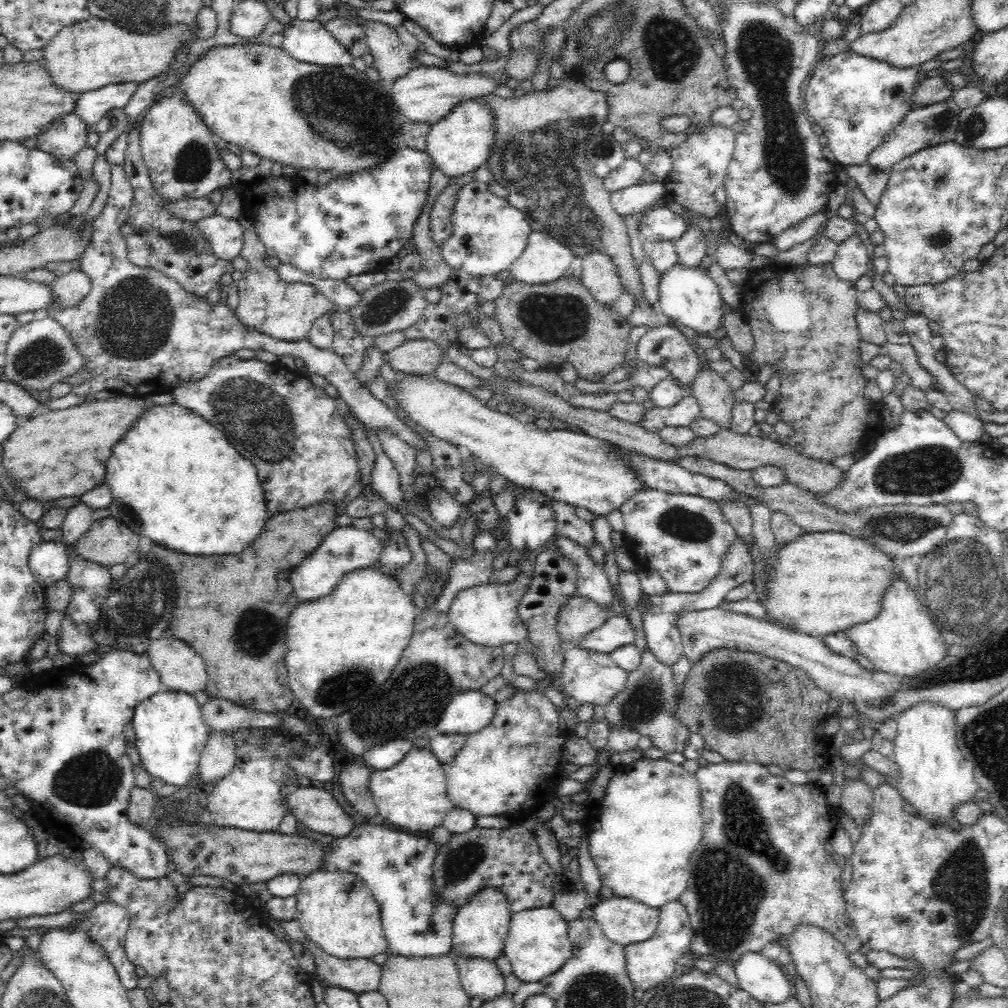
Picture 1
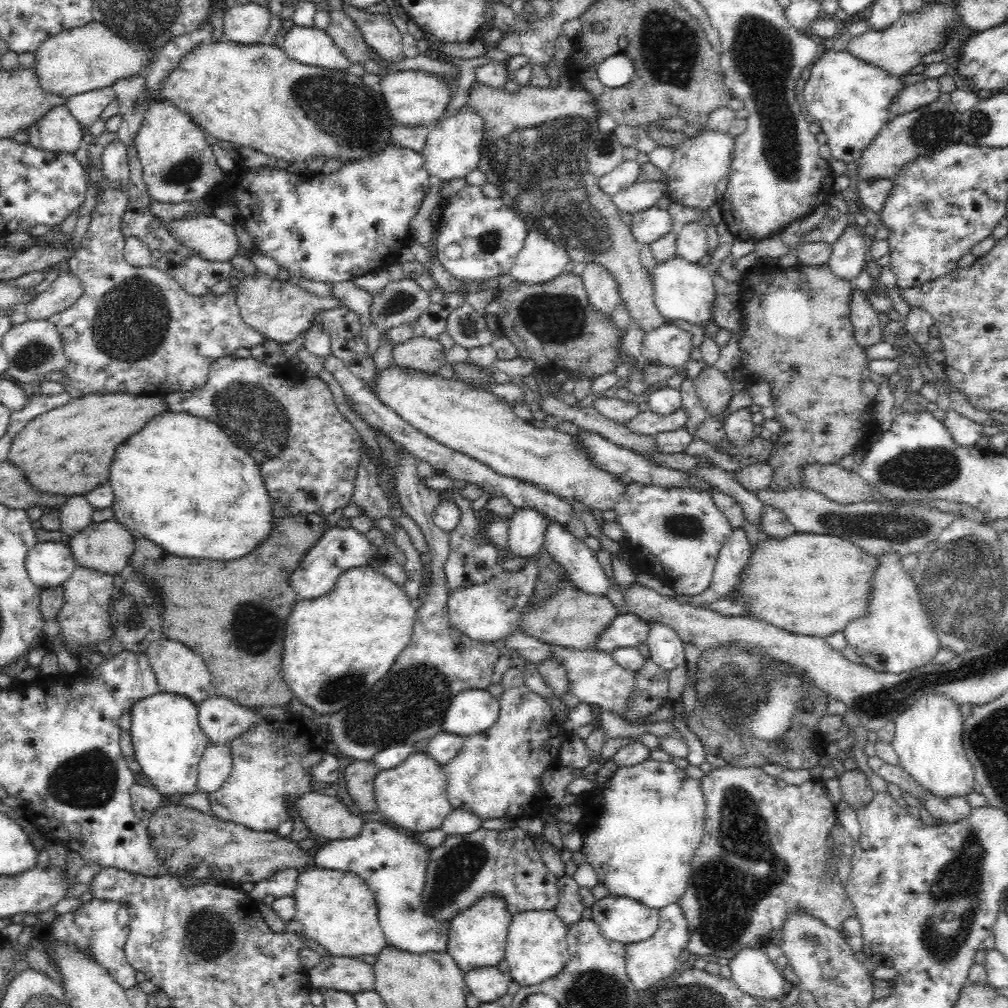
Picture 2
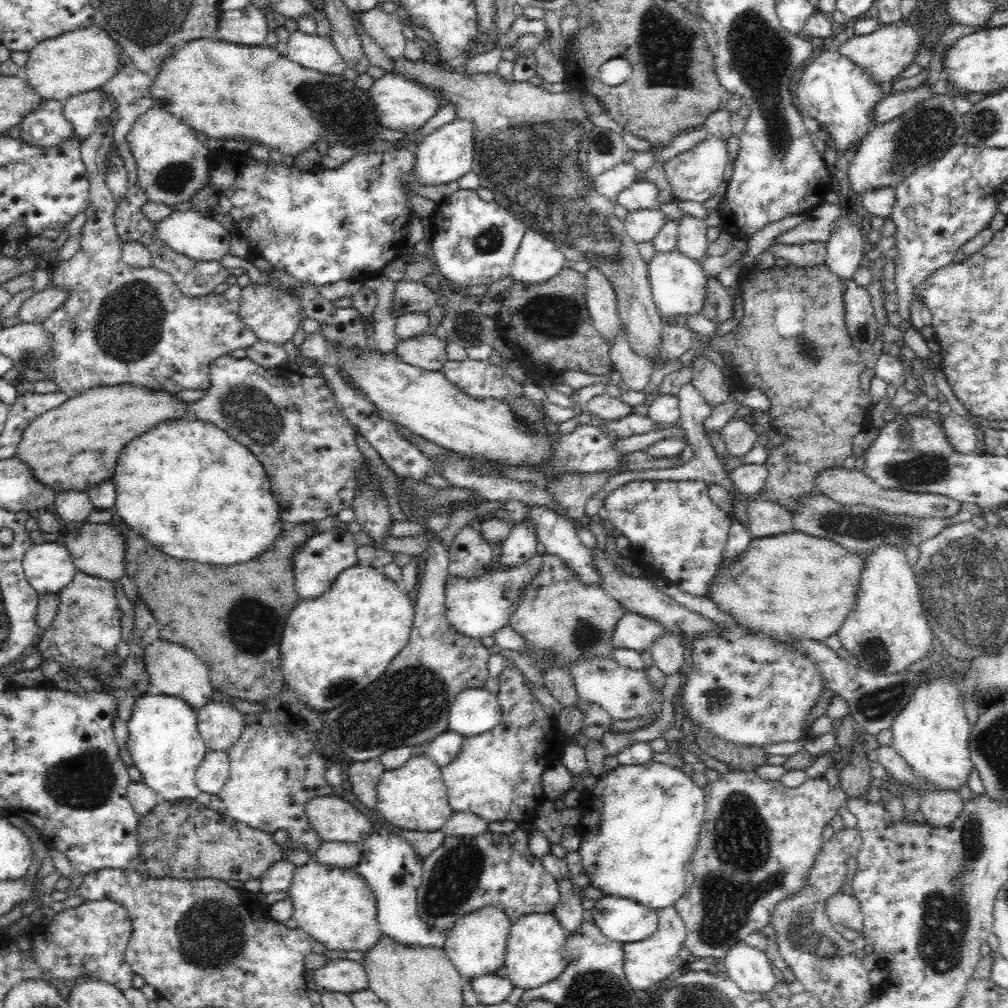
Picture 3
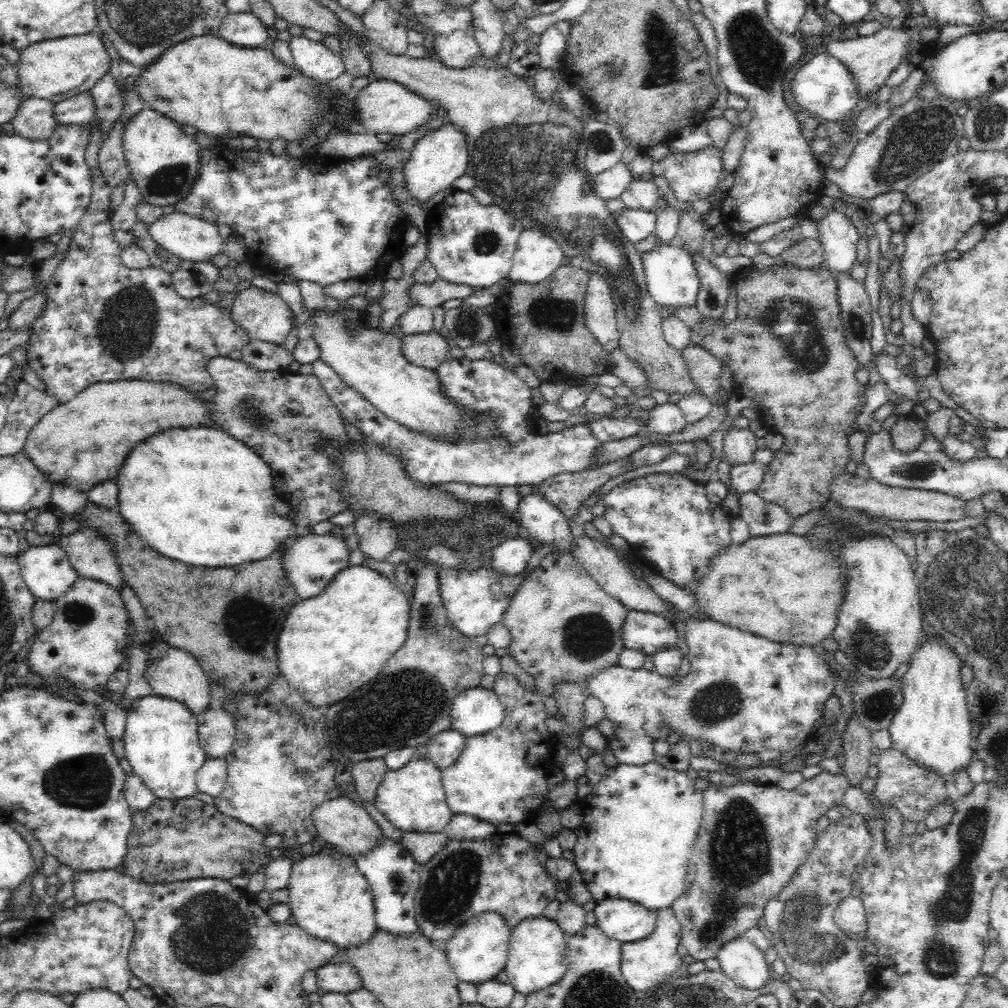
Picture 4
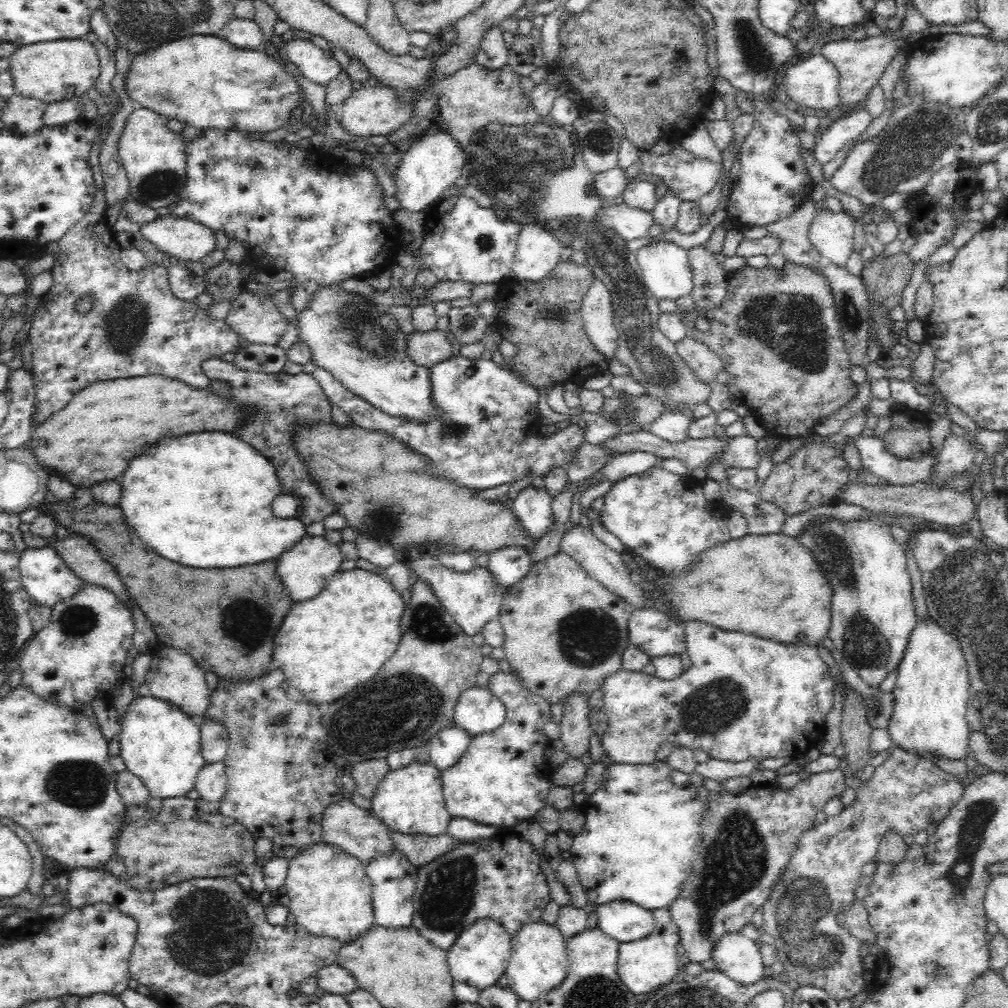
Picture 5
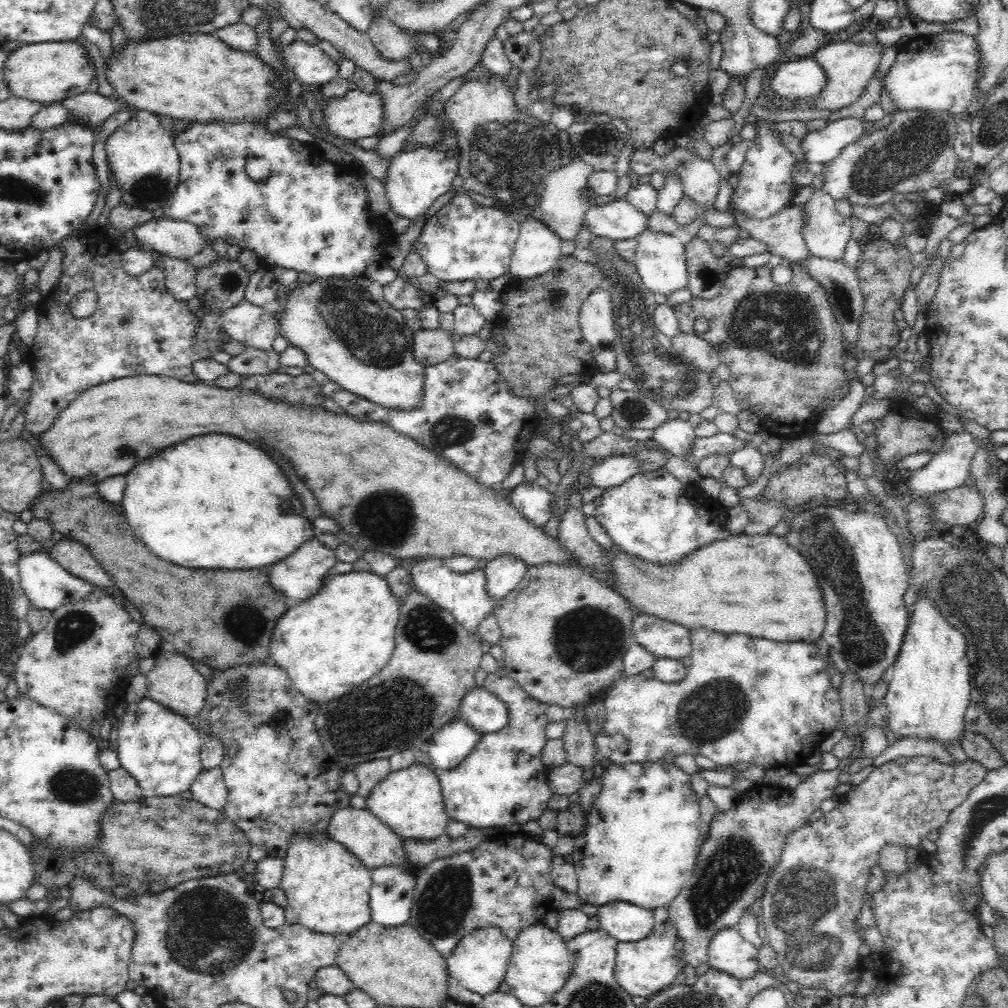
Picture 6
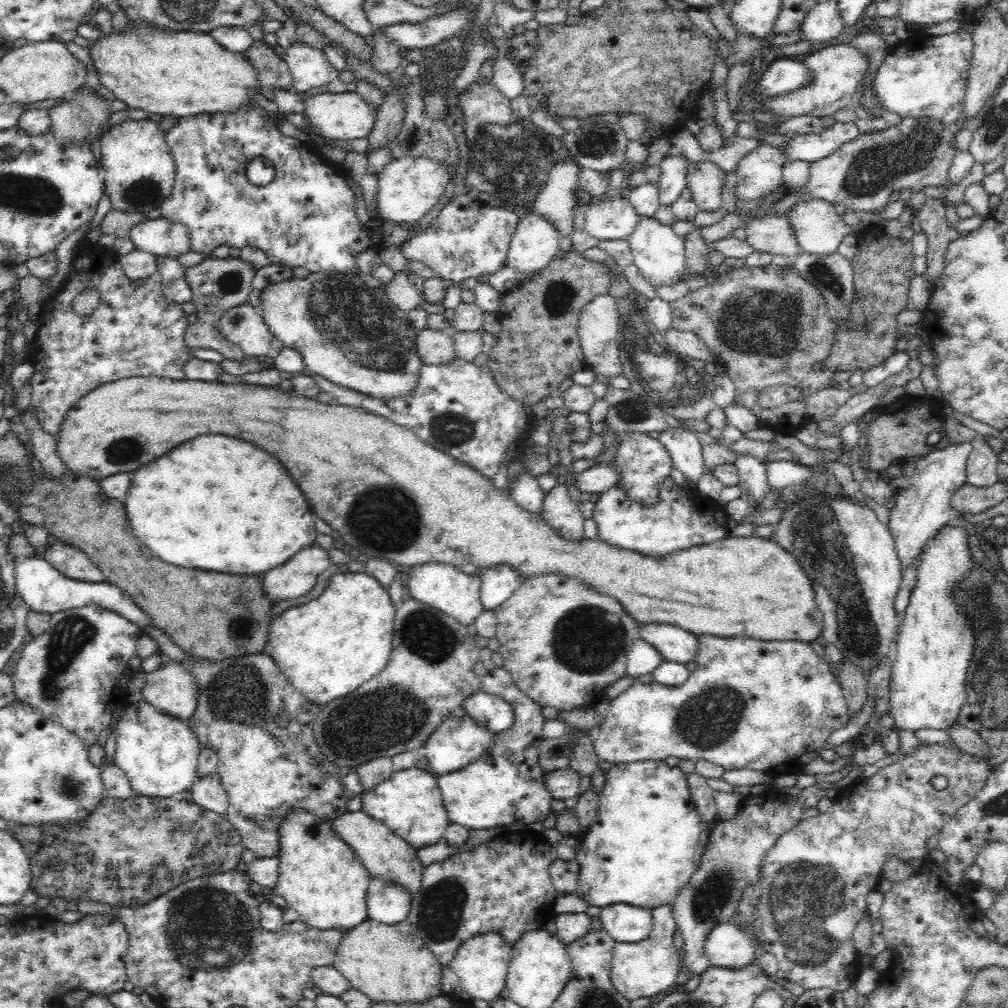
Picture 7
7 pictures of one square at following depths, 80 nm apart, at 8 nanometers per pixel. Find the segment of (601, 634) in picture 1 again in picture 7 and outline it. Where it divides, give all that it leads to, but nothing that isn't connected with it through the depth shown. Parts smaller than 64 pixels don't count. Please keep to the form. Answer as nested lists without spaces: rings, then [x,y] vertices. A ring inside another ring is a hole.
[[[650,623],[638,626],[640,636],[659,650],[664,661],[683,665],[694,661],[698,650],[695,634],[674,625]]]

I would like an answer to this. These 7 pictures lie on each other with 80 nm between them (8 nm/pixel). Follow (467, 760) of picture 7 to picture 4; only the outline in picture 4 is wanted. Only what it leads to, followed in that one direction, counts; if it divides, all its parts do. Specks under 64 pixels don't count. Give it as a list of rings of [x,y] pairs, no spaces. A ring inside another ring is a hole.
[[[443,730],[426,743],[427,758],[441,771],[452,766],[464,750],[467,737],[457,730]]]

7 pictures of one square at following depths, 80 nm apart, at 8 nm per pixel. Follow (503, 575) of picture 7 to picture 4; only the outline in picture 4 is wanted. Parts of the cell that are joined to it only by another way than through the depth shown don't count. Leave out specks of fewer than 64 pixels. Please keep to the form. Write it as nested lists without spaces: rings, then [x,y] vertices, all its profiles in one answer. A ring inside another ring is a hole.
[[[516,535],[492,549],[491,567],[500,575],[513,577],[528,572],[533,542]]]

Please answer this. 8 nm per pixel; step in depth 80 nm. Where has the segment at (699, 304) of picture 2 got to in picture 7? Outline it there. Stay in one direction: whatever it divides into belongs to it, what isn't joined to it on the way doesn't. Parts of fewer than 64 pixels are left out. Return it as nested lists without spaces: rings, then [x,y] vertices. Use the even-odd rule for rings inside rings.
[[[639,216],[638,224],[628,236],[628,247],[632,253],[632,261],[640,270],[640,274],[652,286],[672,284],[676,278],[684,274],[687,262],[685,259],[684,238],[676,235],[671,225],[660,223],[654,217]]]

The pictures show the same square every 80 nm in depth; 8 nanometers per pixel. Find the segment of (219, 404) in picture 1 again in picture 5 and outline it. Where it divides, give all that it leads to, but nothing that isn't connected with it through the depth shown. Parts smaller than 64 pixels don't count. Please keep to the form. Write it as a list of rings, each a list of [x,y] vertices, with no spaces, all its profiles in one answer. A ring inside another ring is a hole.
[[[215,357],[204,360],[201,370],[208,380],[222,380],[230,382],[233,394],[240,400],[252,400],[252,410],[258,408],[258,412],[252,416],[250,424],[238,430],[238,436],[252,444],[262,456],[272,460],[272,466],[276,468],[276,474],[280,478],[280,484],[284,490],[288,490],[292,496],[299,498],[300,513],[299,519],[307,525],[321,520],[334,513],[334,505],[328,501],[328,497],[322,495],[322,489],[316,487],[315,481],[307,474],[304,462],[300,461],[298,454],[292,447],[292,436],[294,424],[298,422],[327,422],[332,424],[331,403],[324,395],[322,387],[310,374],[304,372],[292,376],[278,372],[273,374],[262,374],[260,372],[243,372],[230,362],[223,362]]]

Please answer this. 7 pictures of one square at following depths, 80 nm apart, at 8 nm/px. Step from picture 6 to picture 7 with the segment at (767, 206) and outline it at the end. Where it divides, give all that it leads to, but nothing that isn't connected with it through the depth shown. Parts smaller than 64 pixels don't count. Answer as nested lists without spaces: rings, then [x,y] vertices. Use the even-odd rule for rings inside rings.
[[[758,145],[738,161],[732,194],[740,200],[760,200],[770,194],[782,185],[782,164],[786,161],[778,147]]]

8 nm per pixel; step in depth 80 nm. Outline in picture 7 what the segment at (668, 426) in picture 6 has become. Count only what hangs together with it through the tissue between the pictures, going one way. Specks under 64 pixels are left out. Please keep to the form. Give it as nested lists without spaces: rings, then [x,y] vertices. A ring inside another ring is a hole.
[[[682,427],[665,430],[657,438],[669,452],[673,469],[686,477],[686,483],[692,483],[696,490],[700,478],[706,473],[703,462],[703,450],[698,437]]]

